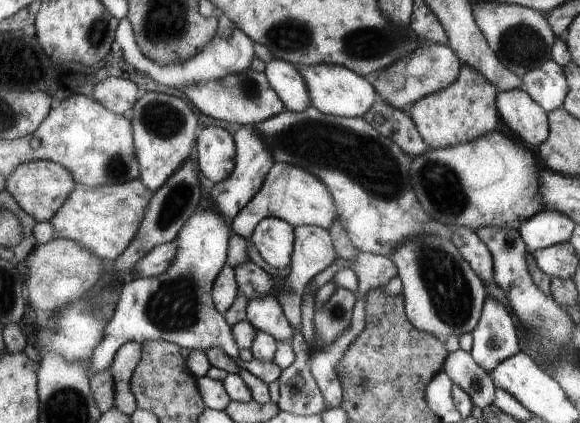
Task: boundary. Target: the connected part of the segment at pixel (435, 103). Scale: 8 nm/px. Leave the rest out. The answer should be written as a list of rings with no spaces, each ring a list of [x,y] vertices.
[[[463,64],[460,76],[452,85],[437,93],[428,94],[406,110],[414,121],[420,136],[432,150],[474,142],[484,134],[493,133],[501,120],[497,109],[498,88],[476,67]]]

